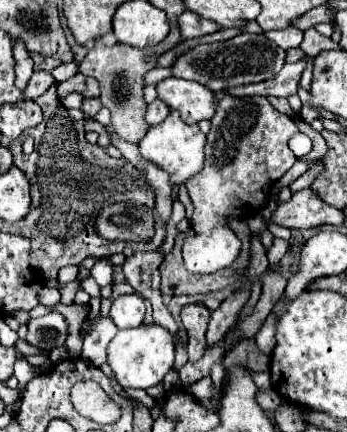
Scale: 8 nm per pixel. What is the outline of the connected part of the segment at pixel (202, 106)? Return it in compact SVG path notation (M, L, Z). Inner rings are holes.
M166 78L156 84L158 98L170 108L180 112L188 124L196 124L214 114L214 92L184 78Z

